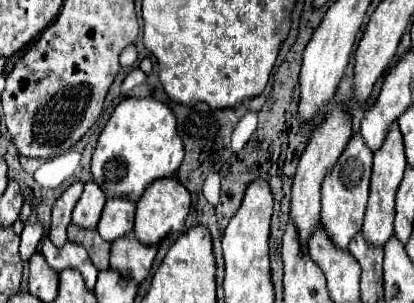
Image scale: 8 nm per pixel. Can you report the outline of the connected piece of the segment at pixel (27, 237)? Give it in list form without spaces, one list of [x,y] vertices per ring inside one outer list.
[[[41,221],[25,223],[25,229],[21,233],[21,245],[19,245],[19,253],[23,261],[29,261],[33,251],[37,251],[37,245],[41,243],[43,235],[45,235],[45,227],[41,225]]]

